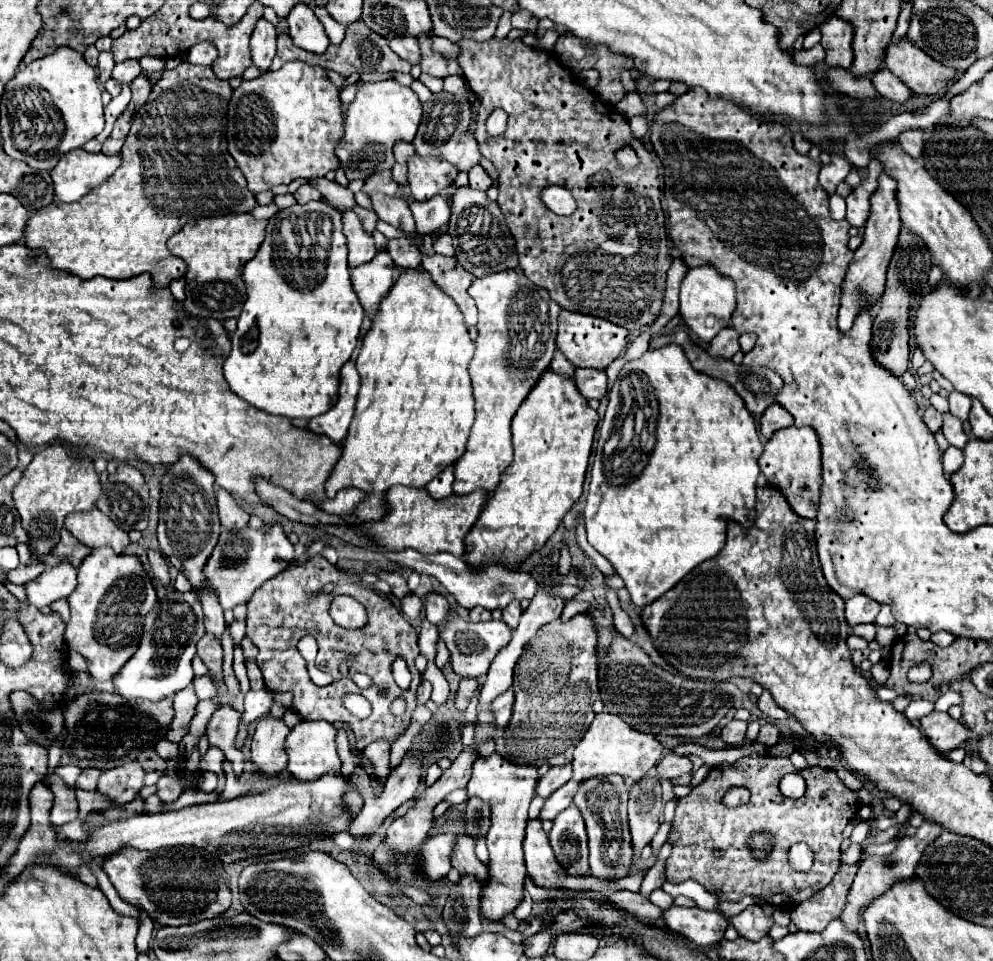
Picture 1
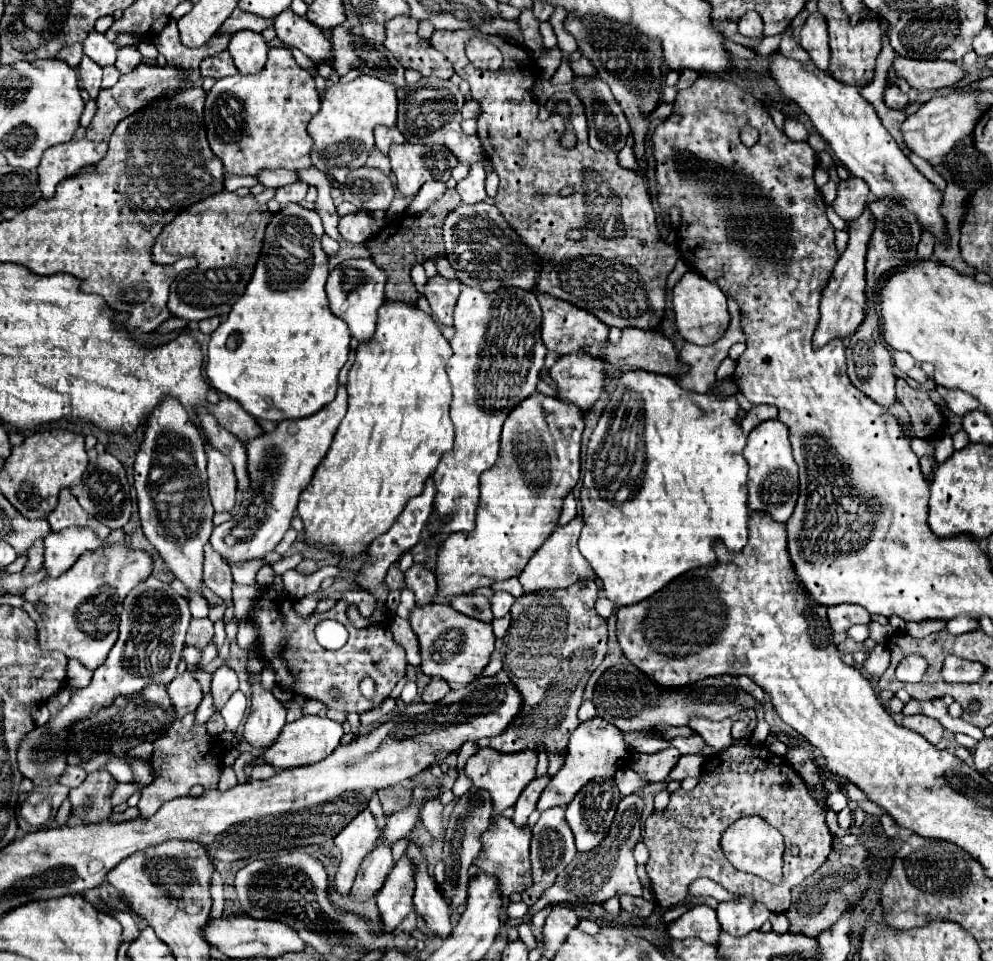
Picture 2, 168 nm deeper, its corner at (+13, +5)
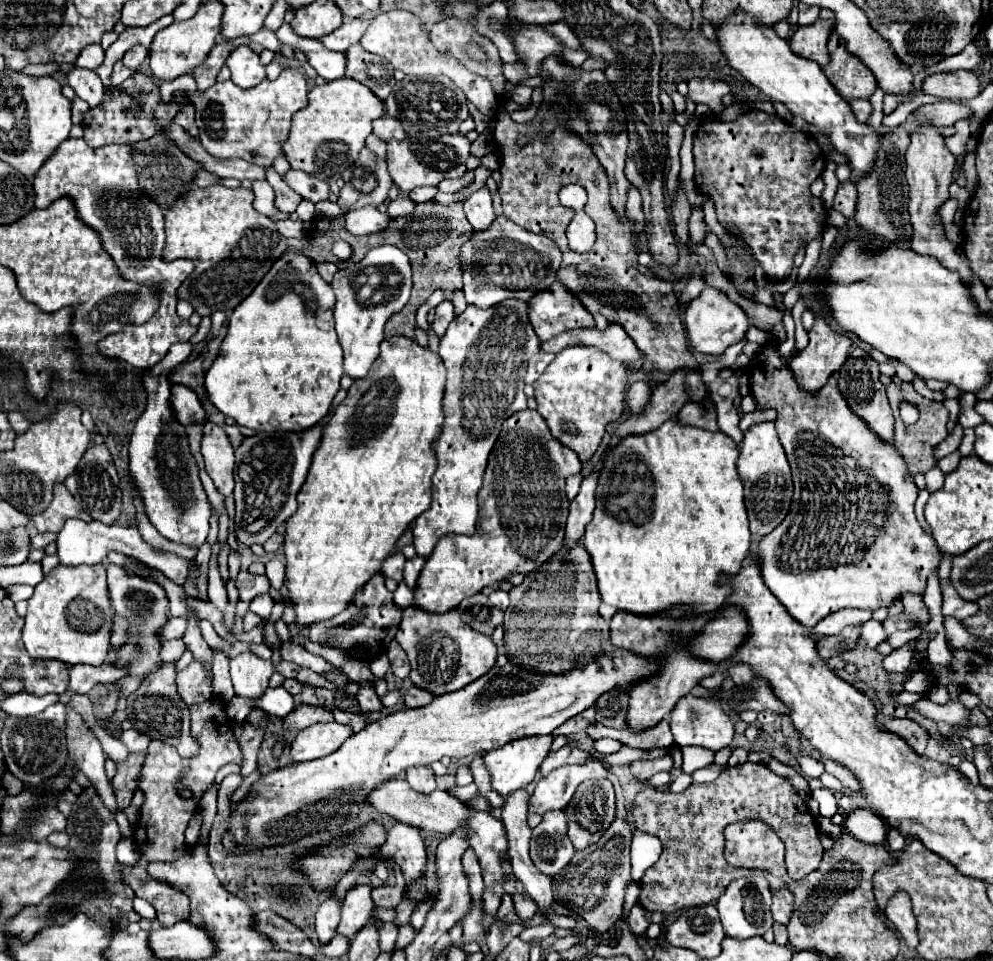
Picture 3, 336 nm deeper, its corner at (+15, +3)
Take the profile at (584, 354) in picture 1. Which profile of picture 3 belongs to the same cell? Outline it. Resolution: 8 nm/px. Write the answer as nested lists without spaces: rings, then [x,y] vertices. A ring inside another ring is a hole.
[[[553,282],[553,286],[537,292],[529,300],[529,320],[541,342],[567,330],[595,326],[593,316],[559,282]]]

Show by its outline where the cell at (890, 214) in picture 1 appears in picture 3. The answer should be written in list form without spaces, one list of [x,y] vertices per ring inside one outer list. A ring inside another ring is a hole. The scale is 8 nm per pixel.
[[[819,314],[809,332],[807,348],[791,362],[791,370],[797,374],[799,386],[809,392],[817,392],[831,374],[841,370],[851,346],[851,336],[835,332],[823,314]]]

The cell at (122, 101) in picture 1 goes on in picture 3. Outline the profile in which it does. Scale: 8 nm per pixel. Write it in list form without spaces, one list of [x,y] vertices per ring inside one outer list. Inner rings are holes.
[[[75,98],[73,100],[73,108],[71,108],[71,112],[73,112],[73,124],[81,124],[87,110],[89,110],[89,106],[81,98]]]

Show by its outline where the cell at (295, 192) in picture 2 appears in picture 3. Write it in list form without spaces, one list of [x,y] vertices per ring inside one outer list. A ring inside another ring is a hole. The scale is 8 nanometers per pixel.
[[[269,168],[267,170],[267,182],[271,184],[271,188],[275,190],[275,206],[281,210],[281,212],[295,212],[295,208],[299,206],[299,202],[303,200],[295,190],[291,190],[287,186],[287,182],[273,170]]]

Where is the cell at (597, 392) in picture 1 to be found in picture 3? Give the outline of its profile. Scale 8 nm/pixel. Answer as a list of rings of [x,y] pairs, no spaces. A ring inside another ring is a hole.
[[[569,346],[555,356],[549,370],[545,370],[545,374],[533,384],[537,412],[547,420],[551,434],[561,444],[575,450],[581,462],[585,462],[599,448],[607,424],[623,414],[627,384],[627,370],[621,362],[593,346]],[[563,424],[573,424],[577,434],[565,432]]]

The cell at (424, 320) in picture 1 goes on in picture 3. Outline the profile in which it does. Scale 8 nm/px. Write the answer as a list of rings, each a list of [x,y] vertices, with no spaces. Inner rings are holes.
[[[387,338],[367,378],[359,378],[339,404],[329,426],[323,430],[321,446],[313,456],[307,480],[297,494],[297,512],[287,520],[285,556],[287,588],[297,604],[297,622],[309,626],[339,614],[373,574],[381,570],[397,538],[431,504],[431,476],[437,468],[433,442],[443,428],[445,364],[437,352],[419,346],[411,338]]]

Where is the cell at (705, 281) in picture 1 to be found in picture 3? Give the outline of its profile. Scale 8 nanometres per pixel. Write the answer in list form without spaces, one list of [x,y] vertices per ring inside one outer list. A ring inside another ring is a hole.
[[[707,286],[697,298],[693,298],[687,304],[683,322],[685,322],[685,330],[687,330],[687,338],[689,338],[691,346],[703,354],[723,354],[725,348],[739,342],[749,328],[749,320],[747,320],[743,308],[739,308],[735,302],[731,302],[721,290],[711,288],[711,286]]]

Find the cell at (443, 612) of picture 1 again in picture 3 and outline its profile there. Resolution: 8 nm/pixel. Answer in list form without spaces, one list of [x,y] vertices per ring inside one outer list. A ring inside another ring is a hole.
[[[415,556],[415,558],[405,562],[403,576],[405,576],[405,584],[409,586],[409,590],[417,588],[417,580],[419,580],[419,574],[421,574],[423,566],[425,566],[425,558],[423,556]]]

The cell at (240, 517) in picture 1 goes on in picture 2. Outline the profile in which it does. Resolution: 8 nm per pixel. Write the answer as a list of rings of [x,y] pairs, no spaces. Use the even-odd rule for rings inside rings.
[[[207,450],[207,474],[209,474],[209,496],[213,502],[213,508],[217,512],[229,512],[235,504],[235,492],[237,492],[237,478],[233,472],[231,460],[215,450]]]

